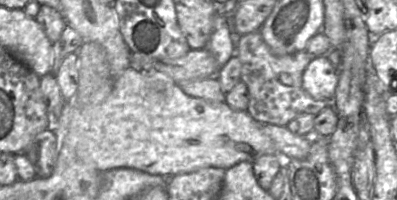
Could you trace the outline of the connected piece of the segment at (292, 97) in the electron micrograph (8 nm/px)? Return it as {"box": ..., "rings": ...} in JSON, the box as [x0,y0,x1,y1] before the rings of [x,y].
{"box":[236,31,331,127],"rings":[[[260,31],[242,35],[236,55],[241,62],[241,81],[248,90],[248,114],[261,124],[286,127],[301,114],[317,115],[331,102],[311,97],[302,86],[303,73],[312,60],[305,51],[276,55],[264,41]]]}

